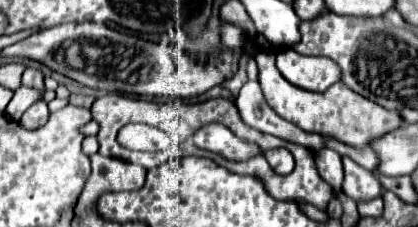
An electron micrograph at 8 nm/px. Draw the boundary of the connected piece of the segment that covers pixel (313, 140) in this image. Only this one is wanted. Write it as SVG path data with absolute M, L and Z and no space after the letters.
M249 81L249 83L243 85L235 103L237 103L237 109L243 117L243 121L247 125L263 131L263 133L281 137L281 139L297 143L297 145L303 145L311 151L319 151L319 149L325 147L325 137L321 137L319 133L307 133L307 131L299 129L297 125L279 117L269 107L269 103L263 97L259 83L255 83L255 81Z

